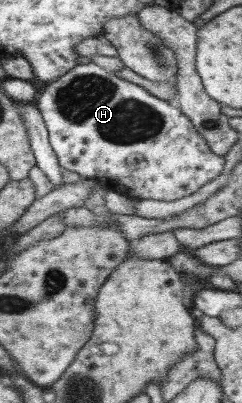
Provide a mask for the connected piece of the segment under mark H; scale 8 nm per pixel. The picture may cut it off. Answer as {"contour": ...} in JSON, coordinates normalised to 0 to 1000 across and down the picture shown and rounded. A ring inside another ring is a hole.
{"contour":[[[384,154],[310,161],[277,181],[157,221],[136,256],[174,285],[202,360],[256,419],[331,439],[384,444],[409,462],[479,474],[537,494],[707,499],[814,474],[888,444],[930,397],[888,385],[806,325],[785,295],[686,251],[616,236],[591,216],[492,196],[467,179]]]}

